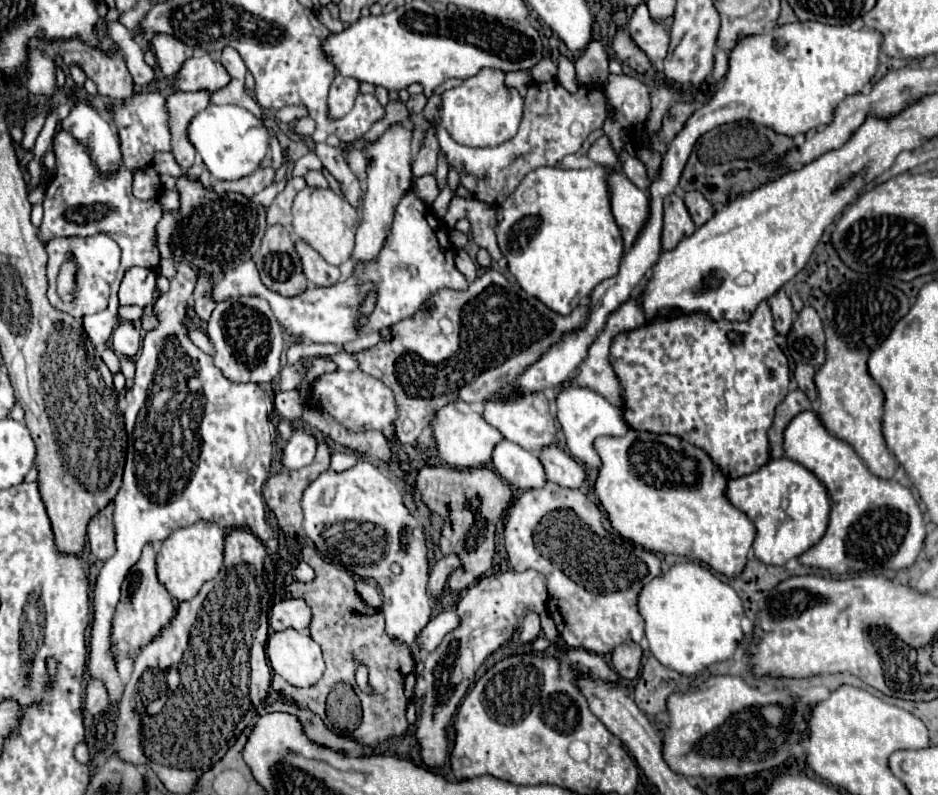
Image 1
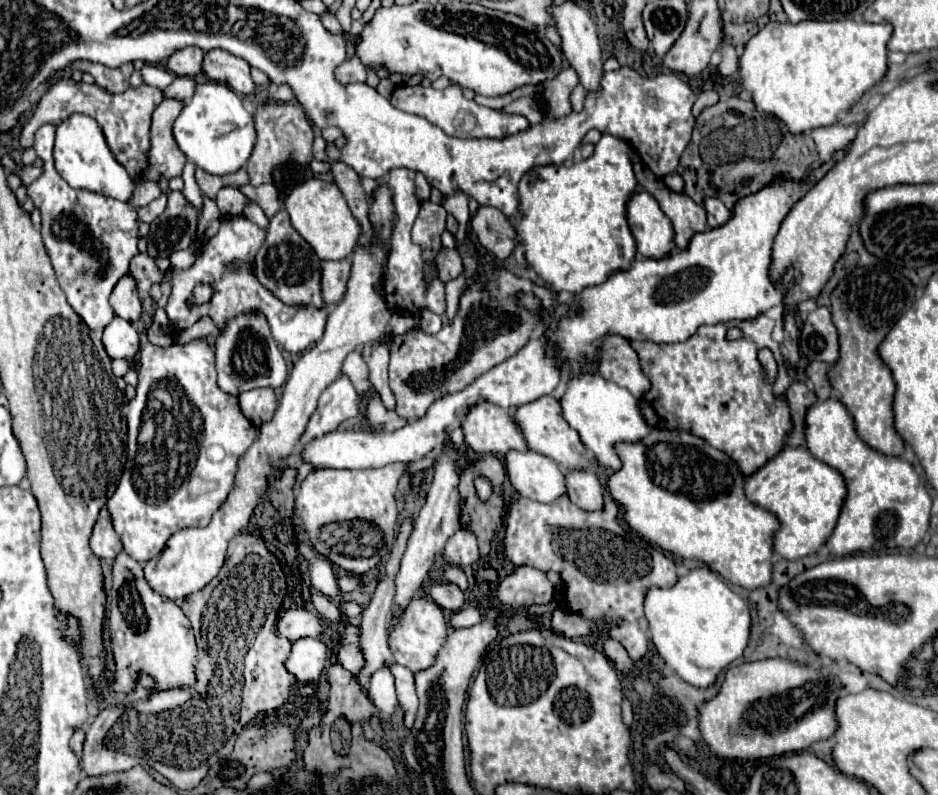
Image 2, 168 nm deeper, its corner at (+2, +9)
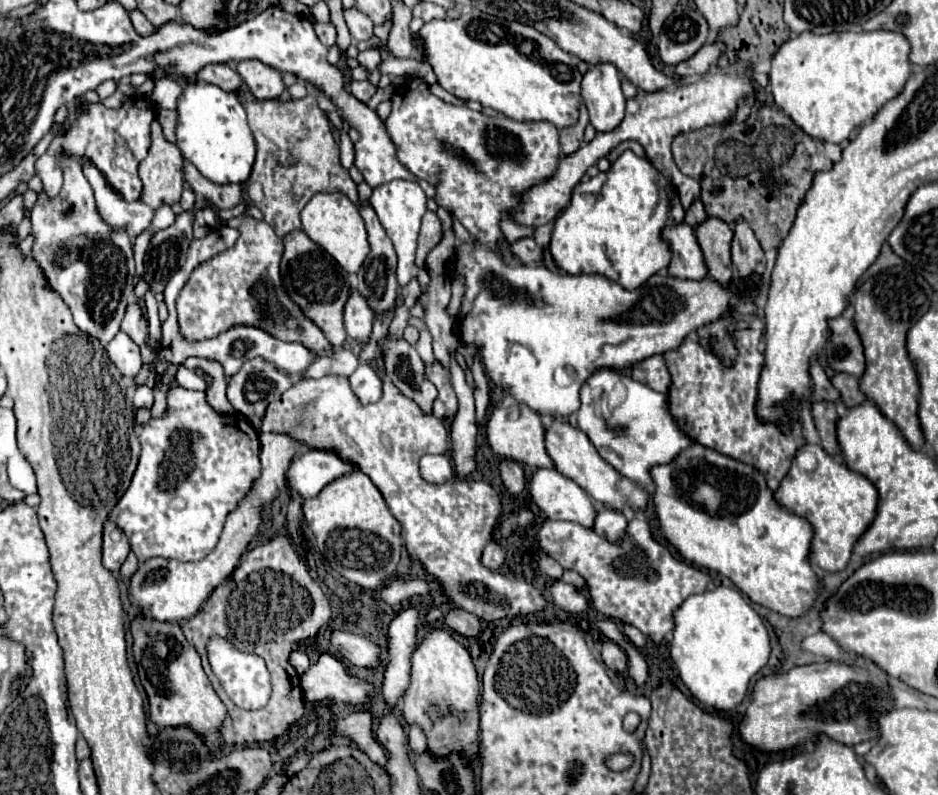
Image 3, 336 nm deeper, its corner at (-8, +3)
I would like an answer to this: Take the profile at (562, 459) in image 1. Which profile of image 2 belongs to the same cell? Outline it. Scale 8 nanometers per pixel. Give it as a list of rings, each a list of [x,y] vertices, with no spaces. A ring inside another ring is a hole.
[[[590,469],[566,471],[566,493],[582,509],[600,509],[604,501],[602,485]]]

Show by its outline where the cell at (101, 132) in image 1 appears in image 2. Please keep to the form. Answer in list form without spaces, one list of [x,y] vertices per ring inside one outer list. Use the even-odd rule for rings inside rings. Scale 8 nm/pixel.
[[[74,113],[56,125],[56,145],[54,145],[54,161],[58,173],[70,187],[76,189],[92,189],[96,193],[108,193],[110,197],[120,197],[130,201],[134,191],[134,181],[126,173],[126,169],[116,161],[112,149],[106,143],[102,127],[98,121],[84,113]]]

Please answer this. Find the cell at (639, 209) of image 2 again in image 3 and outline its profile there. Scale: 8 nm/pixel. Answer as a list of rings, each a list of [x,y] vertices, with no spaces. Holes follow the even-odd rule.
[[[686,223],[670,225],[666,227],[666,239],[670,239],[672,245],[672,261],[668,273],[676,279],[706,279],[708,267],[704,263],[704,255],[694,235],[694,229]]]

